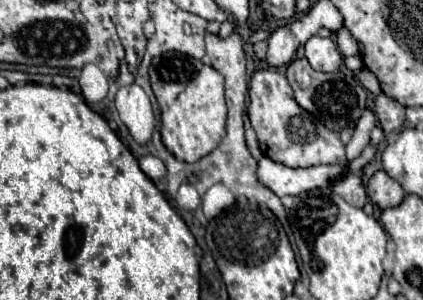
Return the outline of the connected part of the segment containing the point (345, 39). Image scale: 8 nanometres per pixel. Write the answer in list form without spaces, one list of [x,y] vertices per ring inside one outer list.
[[[342,27],[336,35],[338,35],[338,39],[336,39],[336,41],[338,41],[338,49],[340,49],[342,55],[350,57],[359,53],[358,43],[356,39],[350,35],[350,31],[348,31],[346,27]]]

